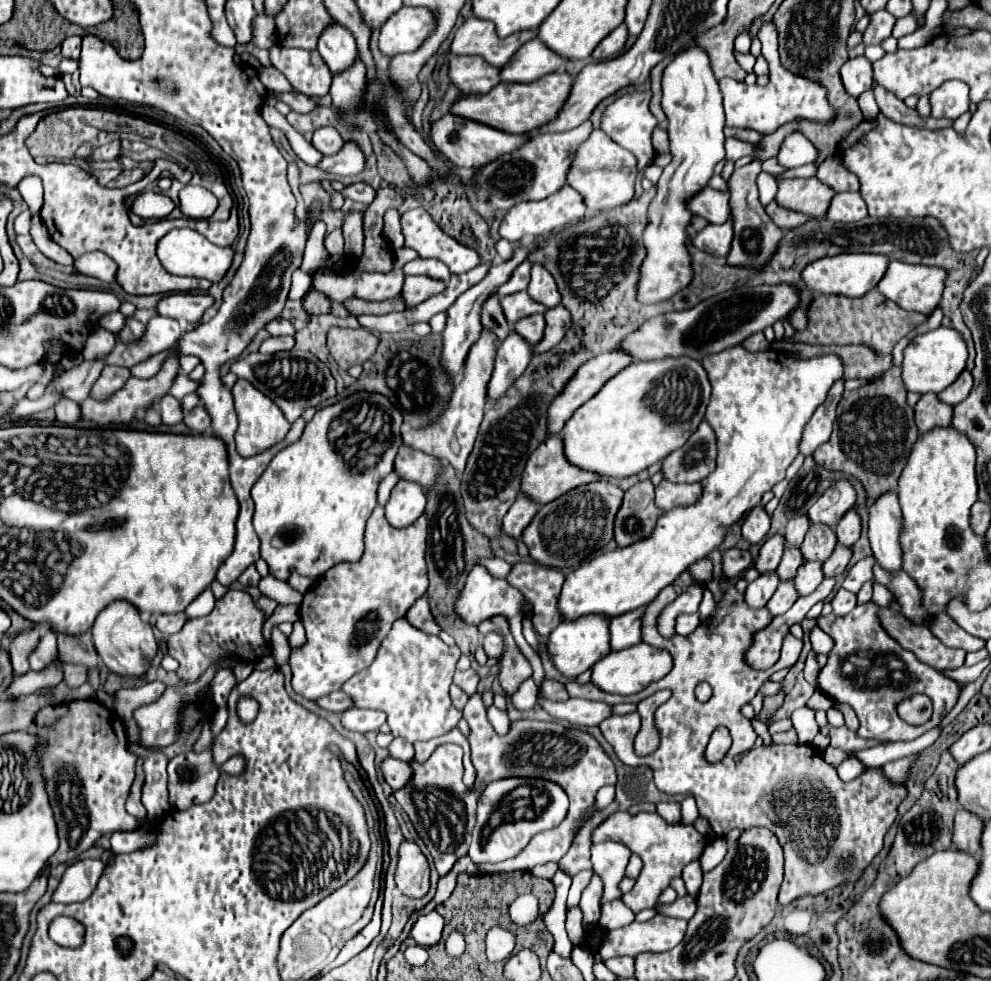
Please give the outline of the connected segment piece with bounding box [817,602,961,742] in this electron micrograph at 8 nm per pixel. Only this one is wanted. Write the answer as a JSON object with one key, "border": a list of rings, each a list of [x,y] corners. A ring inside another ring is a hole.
{"border":[[[867,602],[867,604],[855,606],[849,614],[841,616],[841,618],[837,618],[833,614],[817,618],[817,626],[823,632],[827,632],[833,638],[833,644],[835,644],[831,648],[831,652],[829,652],[827,664],[817,674],[817,688],[821,692],[829,694],[831,698],[843,700],[843,702],[853,706],[853,710],[857,712],[857,718],[861,722],[859,730],[857,730],[857,736],[877,738],[879,742],[909,742],[909,740],[919,738],[923,732],[931,730],[933,726],[937,726],[941,722],[941,718],[957,704],[957,698],[959,698],[961,690],[959,690],[959,684],[953,682],[951,678],[947,678],[943,672],[939,672],[939,670],[935,670],[931,666],[925,666],[909,650],[901,650],[901,646],[897,646],[897,642],[893,642],[893,638],[889,638],[885,634],[885,630],[881,630],[881,624],[877,622],[877,610],[879,610],[879,606],[875,606],[873,602]],[[917,692],[925,694],[925,696],[929,696],[933,700],[933,716],[923,726],[909,726],[907,722],[903,722],[897,716],[897,704],[903,698],[907,698],[911,694],[917,694]]]}

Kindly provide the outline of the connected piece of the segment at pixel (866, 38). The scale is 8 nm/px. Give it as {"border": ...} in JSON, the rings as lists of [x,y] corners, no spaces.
{"border":[[[887,10],[871,12],[869,14],[869,26],[863,32],[863,44],[865,46],[873,46],[873,44],[879,46],[885,38],[891,36],[893,26],[895,26],[895,18]]]}

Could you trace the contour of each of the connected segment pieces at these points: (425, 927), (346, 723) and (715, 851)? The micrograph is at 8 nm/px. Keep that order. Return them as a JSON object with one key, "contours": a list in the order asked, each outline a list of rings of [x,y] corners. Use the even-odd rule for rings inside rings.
{"contours":[[[[433,910],[433,912],[421,914],[417,918],[417,922],[413,924],[409,936],[419,946],[433,946],[433,944],[437,944],[441,940],[441,930],[443,930],[443,916]]],[[[349,708],[341,714],[341,724],[345,730],[353,730],[353,732],[371,732],[371,730],[379,730],[381,724],[385,724],[385,714],[381,710],[369,710],[369,708]]],[[[713,838],[709,842],[709,846],[705,848],[705,854],[701,854],[699,862],[701,862],[701,870],[703,872],[709,872],[713,870],[727,854],[727,844],[725,844],[725,838]]]]}

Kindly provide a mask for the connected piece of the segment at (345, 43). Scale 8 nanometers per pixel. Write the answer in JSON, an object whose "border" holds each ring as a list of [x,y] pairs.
{"border":[[[337,22],[331,24],[325,34],[321,34],[317,50],[333,76],[349,70],[357,60],[357,46],[353,42],[353,36]]]}

